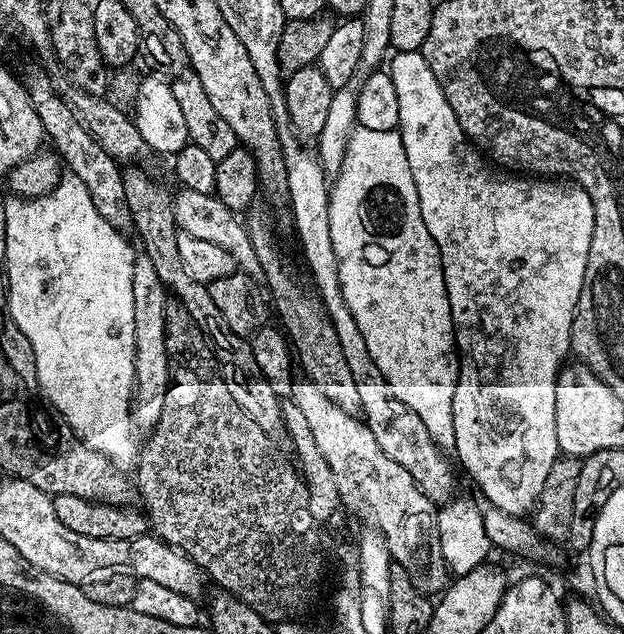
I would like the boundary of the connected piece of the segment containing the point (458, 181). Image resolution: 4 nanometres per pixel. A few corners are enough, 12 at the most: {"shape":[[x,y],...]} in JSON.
{"shape":[[421,53],[398,130],[441,255],[453,453],[534,510],[593,243],[572,180],[500,171]]}

